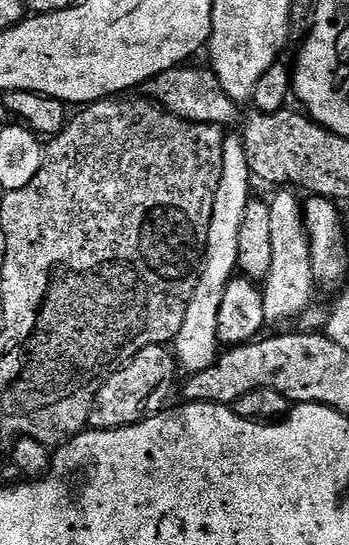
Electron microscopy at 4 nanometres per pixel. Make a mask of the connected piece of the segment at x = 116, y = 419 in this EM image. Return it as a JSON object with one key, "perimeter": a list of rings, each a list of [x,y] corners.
{"perimeter":[[[151,345],[138,351],[131,363],[123,365],[98,391],[88,416],[89,426],[93,429],[121,429],[127,425],[137,425],[147,417],[161,412],[169,404],[168,396],[172,393],[176,373],[178,362],[171,348]]]}

